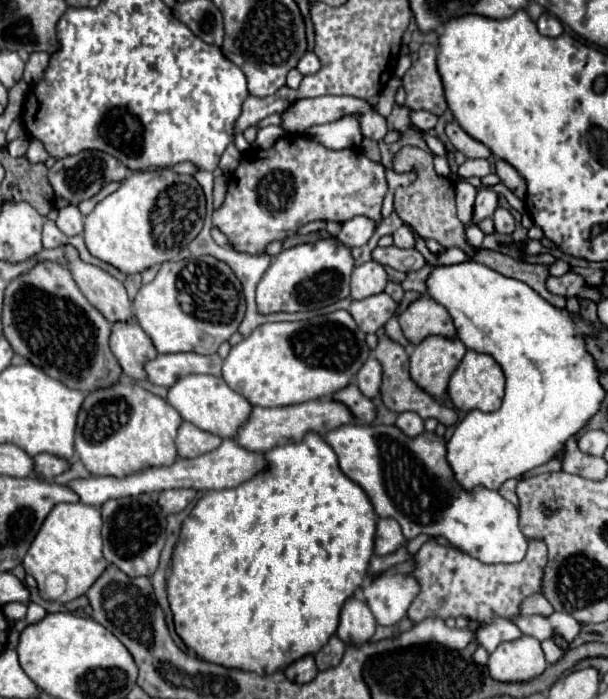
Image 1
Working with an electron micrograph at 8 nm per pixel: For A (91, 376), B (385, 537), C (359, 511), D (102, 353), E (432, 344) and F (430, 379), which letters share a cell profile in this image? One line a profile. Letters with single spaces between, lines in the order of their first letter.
A D
B
C
E F

